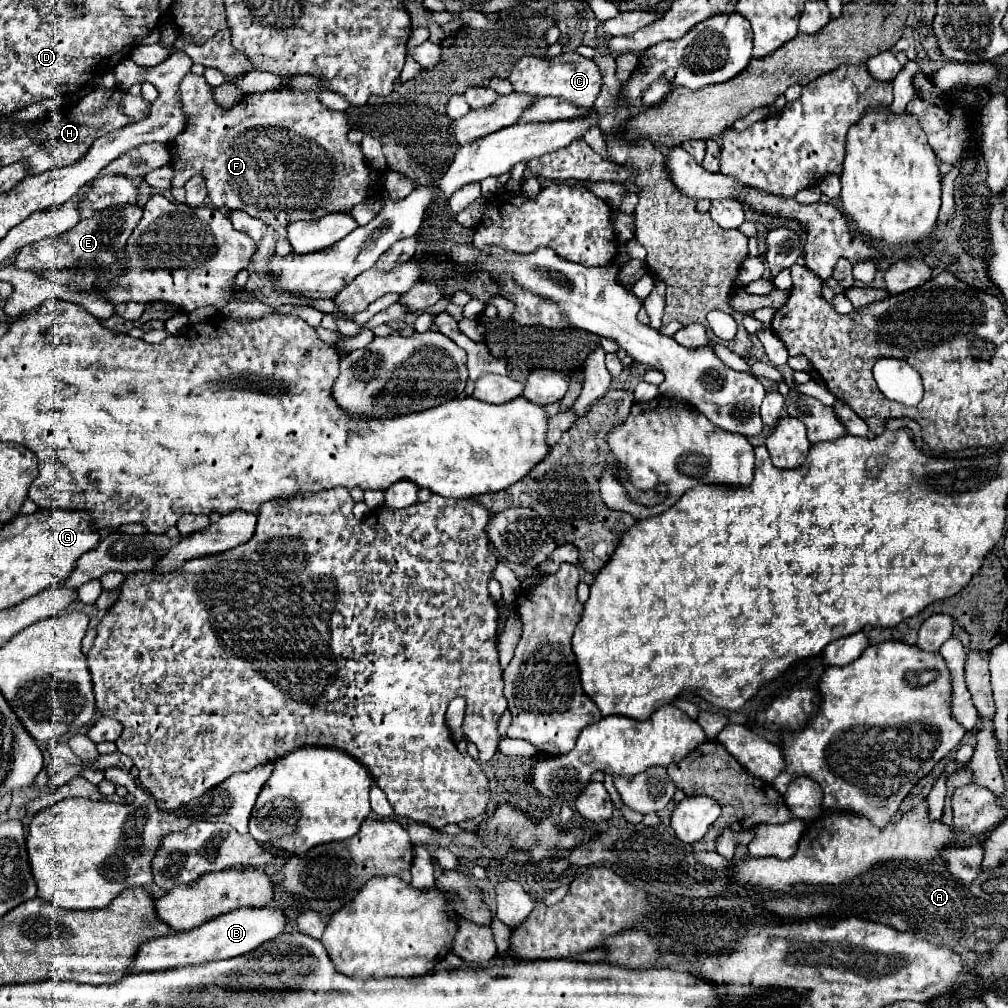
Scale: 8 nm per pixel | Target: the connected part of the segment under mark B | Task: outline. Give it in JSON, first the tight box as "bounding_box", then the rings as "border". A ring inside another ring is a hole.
{"bounding_box":[134,906,286,972],"border":[[[242,906],[238,910],[220,914],[210,922],[190,930],[190,932],[174,932],[170,936],[148,940],[140,946],[140,952],[134,958],[134,972],[158,972],[168,968],[178,968],[186,964],[206,964],[224,958],[236,958],[252,952],[260,944],[276,938],[286,926],[286,912],[276,906]]]}

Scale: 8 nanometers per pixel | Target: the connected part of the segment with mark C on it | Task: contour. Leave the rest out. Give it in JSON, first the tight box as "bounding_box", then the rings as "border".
{"bounding_box":[508,52,602,108],"border":[[[562,52],[560,56],[556,56],[552,60],[524,56],[514,64],[508,80],[512,82],[514,92],[526,92],[526,94],[532,94],[538,98],[558,96],[558,98],[574,102],[576,106],[582,106],[582,108],[590,108],[602,88],[602,76],[600,76],[598,66],[592,60],[582,58],[576,52]]]}

